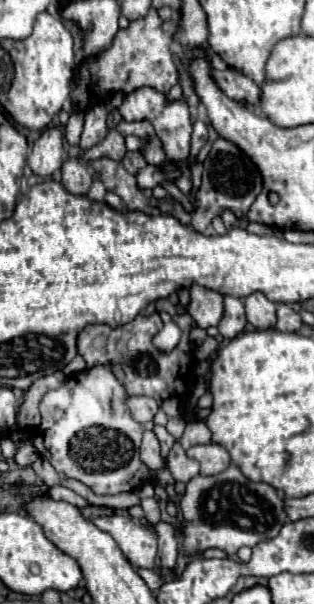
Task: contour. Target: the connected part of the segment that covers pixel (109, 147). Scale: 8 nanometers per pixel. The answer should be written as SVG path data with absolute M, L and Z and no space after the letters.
M110 129L106 138L89 150L83 151L83 160L94 160L108 157L120 161L126 153L125 138L117 130Z

